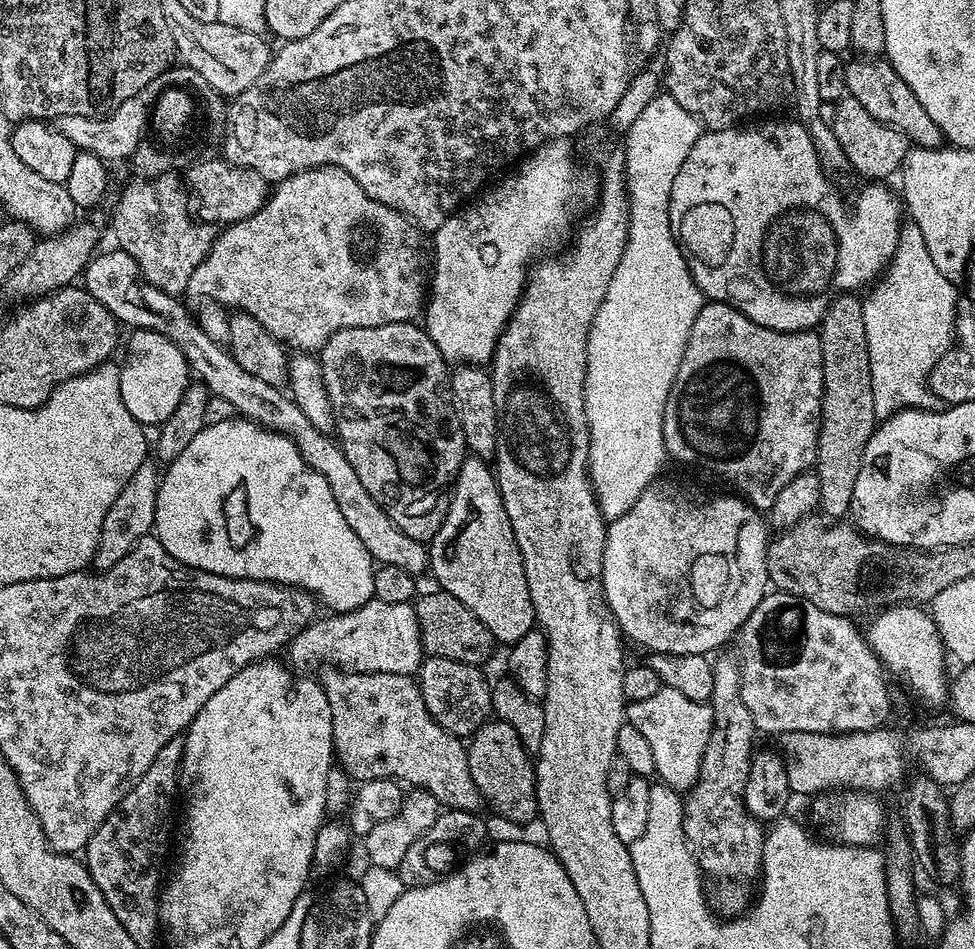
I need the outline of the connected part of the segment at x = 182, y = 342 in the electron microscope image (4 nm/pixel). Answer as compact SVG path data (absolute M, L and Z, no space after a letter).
M101 251L93 255L82 273L82 287L91 296L98 298L98 302L102 302L121 325L129 324L129 329L132 330L149 328L170 337L183 350L195 379L197 376L209 388L212 396L226 398L226 402L230 402L230 406L241 417L271 428L273 432L291 436L300 447L305 462L326 478L334 500L342 510L342 518L346 518L350 530L354 530L354 534L362 538L362 546L366 546L373 561L397 564L413 574L420 574L423 568L425 571L430 564L430 552L425 541L410 538L410 534L403 532L388 517L386 510L382 510L382 506L374 502L372 495L366 491L366 486L362 486L362 478L358 478L354 466L350 466L350 458L346 458L339 443L333 437L331 440L325 429L314 426L314 422L310 422L310 418L302 414L300 407L292 401L291 395L283 387L262 382L262 378L254 378L254 374L238 366L231 351L210 338L210 334L200 328L195 315L188 316L187 306L180 304L184 302L147 280L138 262L128 252L115 251Z

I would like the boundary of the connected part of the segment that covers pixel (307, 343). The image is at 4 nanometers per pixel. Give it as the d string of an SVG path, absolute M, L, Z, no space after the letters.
M329 164L321 168L307 168L305 172L287 176L285 180L279 181L271 189L271 195L257 213L244 221L227 225L221 232L224 233L221 236L219 233L215 237L208 257L198 266L198 270L194 270L188 283L189 289L193 293L201 292L204 298L223 304L229 309L248 312L254 318L258 318L258 322L262 322L262 326L266 326L277 340L288 346L293 344L293 349L302 352L319 353L326 346L326 342L330 342L330 338L343 328L369 328L370 326L386 326L394 322L415 321L419 312L421 315L426 304L426 297L430 292L430 273L434 266L429 241L418 236L410 240L408 234L414 234L414 232L408 230L408 217L404 213L370 198L364 187L353 176L346 174L346 170Z

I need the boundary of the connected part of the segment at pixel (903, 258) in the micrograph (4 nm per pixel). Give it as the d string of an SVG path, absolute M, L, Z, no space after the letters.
M913 222L905 223L886 275L867 293L869 296L863 297L877 421L887 420L901 408L944 411L945 402L930 390L928 375L934 370L938 358L942 358L942 354L950 351L954 344L958 303L955 286L934 266L918 226Z

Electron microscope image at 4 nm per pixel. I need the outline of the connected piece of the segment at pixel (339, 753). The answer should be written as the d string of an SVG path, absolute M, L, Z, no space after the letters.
M338 667L325 672L322 687L332 711L334 756L353 781L395 778L434 794L441 805L449 804L452 810L477 811L482 795L470 772L465 741L447 732L428 713L419 683L411 675L351 672Z

